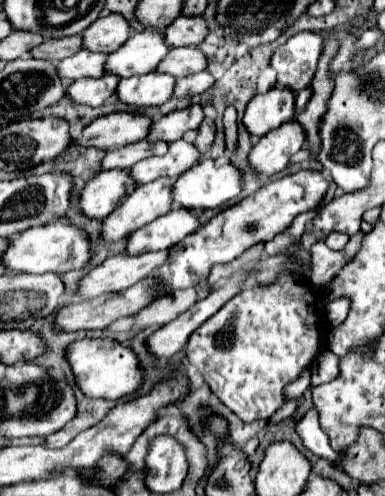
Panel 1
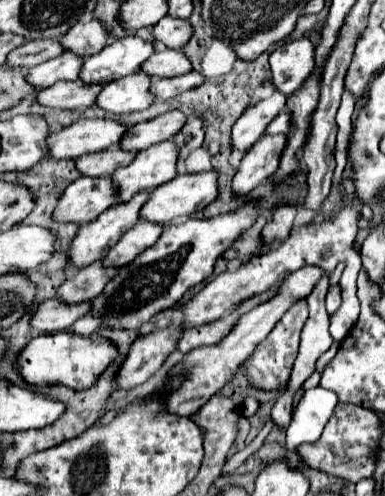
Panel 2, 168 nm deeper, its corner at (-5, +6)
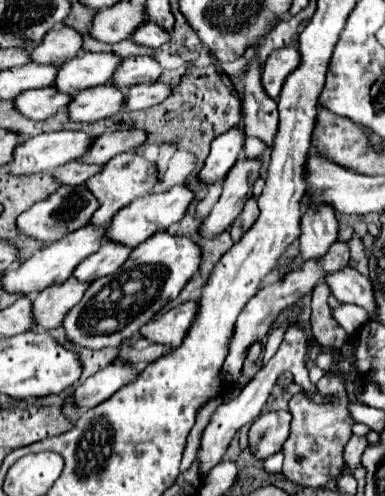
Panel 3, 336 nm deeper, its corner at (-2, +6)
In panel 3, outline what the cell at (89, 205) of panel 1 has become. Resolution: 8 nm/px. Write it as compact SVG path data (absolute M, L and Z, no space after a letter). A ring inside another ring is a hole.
M64 185L64 187L56 189L48 199L34 203L30 209L20 213L16 219L16 227L26 237L32 237L42 245L50 245L50 243L62 239L64 235L74 233L80 227L88 225L90 217L94 215L96 209L98 209L98 201L94 201L94 195L84 185L76 185L76 187Z

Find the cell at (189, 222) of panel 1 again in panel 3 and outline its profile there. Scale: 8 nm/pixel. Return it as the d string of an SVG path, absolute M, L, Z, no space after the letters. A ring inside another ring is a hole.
M104 241L102 247L88 255L78 267L74 269L74 277L78 281L96 281L100 277L106 277L110 273L116 273L122 261L130 255L132 249L126 249L126 245L110 245L110 241Z

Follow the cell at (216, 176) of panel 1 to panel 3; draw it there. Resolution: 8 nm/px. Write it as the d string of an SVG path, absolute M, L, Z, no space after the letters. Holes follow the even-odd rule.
M176 185L172 187L170 191L166 193L158 193L158 195L146 195L146 197L140 197L138 201L132 201L130 205L122 207L110 221L110 225L106 227L104 231L104 237L108 241L114 241L114 243L122 243L126 247L136 247L140 243L144 243L148 237L152 237L154 233L160 233L160 231L166 231L172 223L178 223L184 213L186 213L186 207L190 205L190 201L194 199L194 193L186 187L186 185Z

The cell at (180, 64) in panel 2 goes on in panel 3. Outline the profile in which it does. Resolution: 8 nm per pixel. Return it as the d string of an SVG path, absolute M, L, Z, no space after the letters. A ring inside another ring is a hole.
M126 57L110 77L110 83L118 89L126 89L140 83L154 83L162 73L162 67L154 57Z

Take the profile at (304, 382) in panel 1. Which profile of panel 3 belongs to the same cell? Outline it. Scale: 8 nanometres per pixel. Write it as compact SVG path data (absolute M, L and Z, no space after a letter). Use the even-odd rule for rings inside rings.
M266 411L256 417L248 431L248 447L254 459L264 461L278 453L290 433L288 411Z

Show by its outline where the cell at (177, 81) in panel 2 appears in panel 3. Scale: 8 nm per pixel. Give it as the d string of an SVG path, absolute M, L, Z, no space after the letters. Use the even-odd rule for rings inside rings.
M148 83L148 85L134 85L124 93L124 107L134 109L146 109L150 105L158 105L158 101L164 101L170 95L168 85L162 83Z

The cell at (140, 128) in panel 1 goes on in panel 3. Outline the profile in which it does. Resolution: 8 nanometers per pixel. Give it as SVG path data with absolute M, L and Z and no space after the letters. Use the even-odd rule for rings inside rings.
M82 131L42 133L20 141L14 149L14 159L6 169L10 175L52 173L56 167L82 157L90 141L92 139Z

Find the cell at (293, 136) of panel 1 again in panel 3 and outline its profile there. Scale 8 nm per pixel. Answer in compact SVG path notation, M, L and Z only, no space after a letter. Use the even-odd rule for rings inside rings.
M242 159L226 173L224 191L198 229L202 237L212 239L220 235L242 213L246 199L252 195L252 185L260 175L260 167L258 159Z

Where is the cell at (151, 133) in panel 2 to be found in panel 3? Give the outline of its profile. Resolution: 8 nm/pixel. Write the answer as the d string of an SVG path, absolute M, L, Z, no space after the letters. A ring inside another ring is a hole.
M106 131L106 133L98 135L92 141L88 153L78 161L88 163L88 165L104 165L106 161L110 161L118 153L132 151L138 145L142 145L144 141L146 141L146 133L138 133L138 131Z

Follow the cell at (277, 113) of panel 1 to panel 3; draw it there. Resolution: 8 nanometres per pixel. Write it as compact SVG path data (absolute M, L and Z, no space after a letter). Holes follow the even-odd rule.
M232 129L230 133L216 137L210 155L206 157L202 169L198 171L198 181L204 185L220 183L230 171L230 167L236 163L236 155L242 151L242 143L242 129Z

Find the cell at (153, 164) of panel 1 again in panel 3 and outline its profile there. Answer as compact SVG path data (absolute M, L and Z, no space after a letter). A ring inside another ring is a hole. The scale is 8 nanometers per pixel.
M126 151L126 153L120 153L118 157L110 159L100 173L92 175L90 179L86 179L86 189L98 199L100 207L98 211L92 215L90 223L96 225L96 227L106 227L112 217L124 207L128 205L130 201L138 199L138 197L144 197L150 193L150 189L154 187L156 183L156 165L154 163L148 163L144 157L136 155L134 151Z

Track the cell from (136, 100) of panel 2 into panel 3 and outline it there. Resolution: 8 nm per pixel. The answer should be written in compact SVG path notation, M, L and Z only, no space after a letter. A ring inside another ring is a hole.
M98 85L94 89L84 89L76 93L66 107L68 119L74 123L94 123L112 117L122 109L122 91L114 85Z

